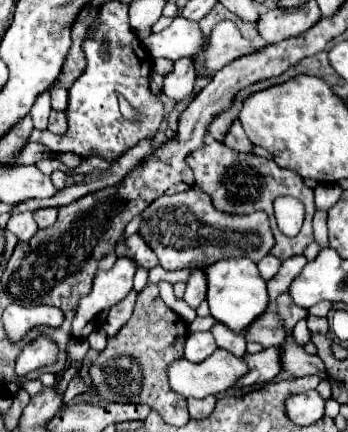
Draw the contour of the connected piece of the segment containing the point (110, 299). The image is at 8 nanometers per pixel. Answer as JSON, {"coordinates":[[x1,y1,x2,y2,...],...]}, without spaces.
{"coordinates":[[118,256,116,264,108,270,101,271,96,274,94,278,94,284,92,284,92,290,90,294,82,296,78,300,78,308,76,308,76,314,74,314,74,320,72,320,72,328,70,328,70,334,72,338,86,338,92,330,94,330,94,324,96,324,96,318,98,316,104,316,114,304,118,304,122,300,122,296,126,296,133,287,133,277,136,273,138,266,128,256]]}

